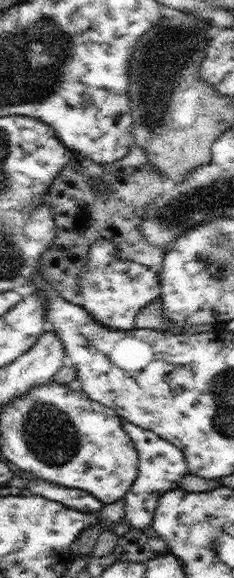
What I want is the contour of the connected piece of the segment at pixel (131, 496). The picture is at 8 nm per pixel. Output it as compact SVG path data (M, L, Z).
M123 417L121 421L122 428L126 431L126 435L130 437L130 441L134 443L139 458L139 471L136 480L123 498L125 518L128 520L130 528L149 531L152 521L154 521L154 513L156 513L159 498L165 492L181 487L182 478L189 474L188 463L182 450L179 450L167 440L159 438L154 434L154 431L143 429Z

